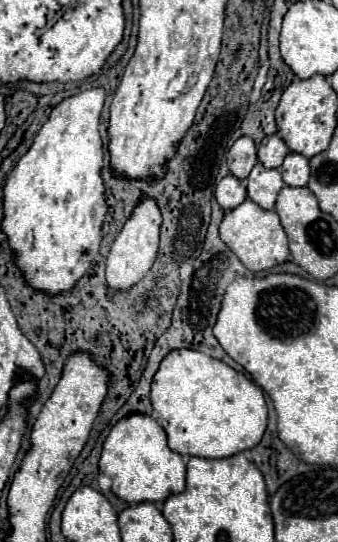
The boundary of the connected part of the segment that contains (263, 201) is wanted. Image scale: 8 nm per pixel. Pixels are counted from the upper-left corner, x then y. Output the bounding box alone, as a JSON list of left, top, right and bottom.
[246,162,282,210]

